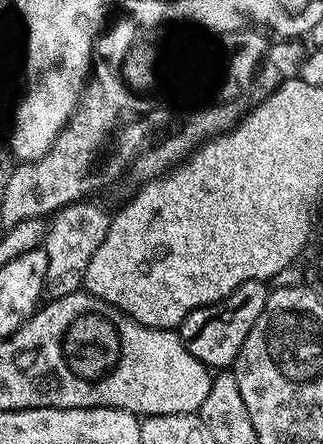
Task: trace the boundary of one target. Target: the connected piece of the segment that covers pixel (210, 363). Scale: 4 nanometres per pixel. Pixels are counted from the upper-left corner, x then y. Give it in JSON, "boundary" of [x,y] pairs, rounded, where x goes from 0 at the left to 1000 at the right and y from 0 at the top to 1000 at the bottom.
{"boundary":[[[814,631],[755,633],[731,653],[681,673],[681,687],[693,691],[663,696],[663,700],[632,696],[632,705],[619,705],[619,691],[610,691],[604,700],[582,705],[582,714],[563,725],[557,739],[563,773],[582,786],[582,795],[594,795],[594,804],[607,804],[619,818],[635,818],[641,829],[709,829],[755,777],[759,764],[749,761],[749,755],[768,759],[780,741],[774,718],[793,723],[793,714],[817,705],[827,662],[830,646]]]}

